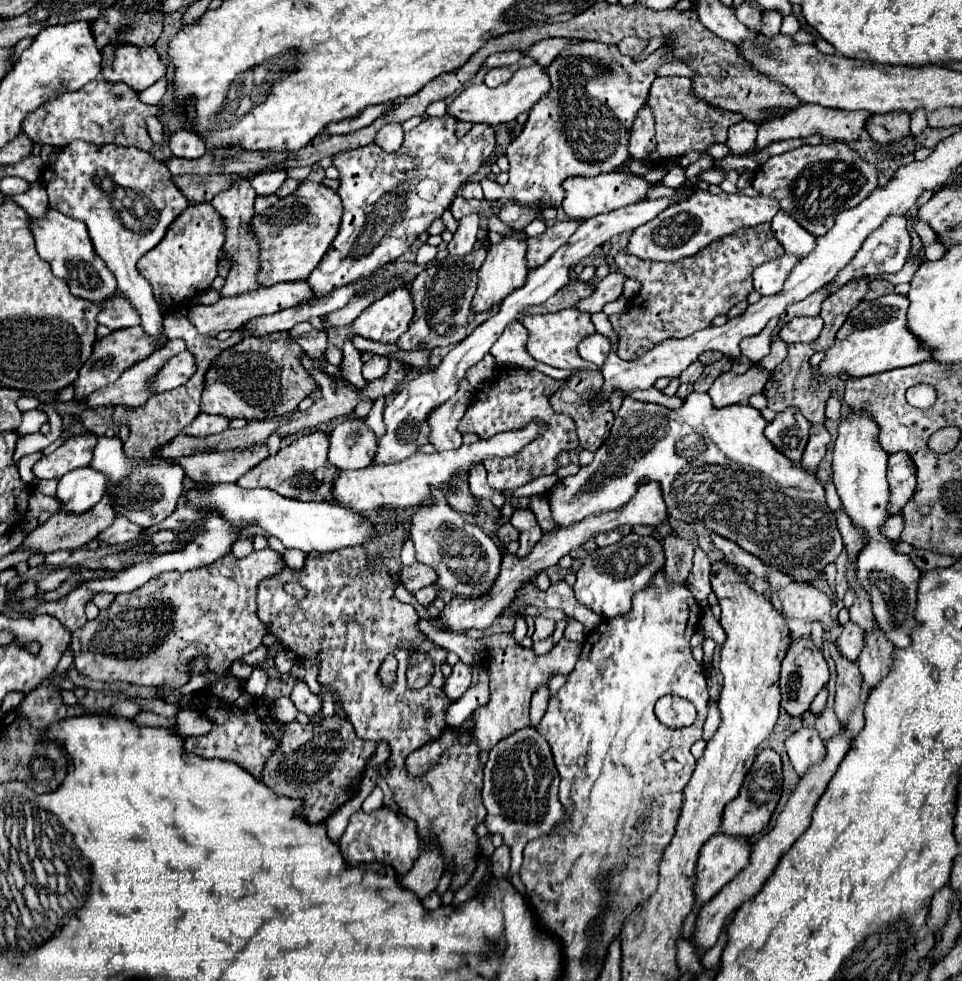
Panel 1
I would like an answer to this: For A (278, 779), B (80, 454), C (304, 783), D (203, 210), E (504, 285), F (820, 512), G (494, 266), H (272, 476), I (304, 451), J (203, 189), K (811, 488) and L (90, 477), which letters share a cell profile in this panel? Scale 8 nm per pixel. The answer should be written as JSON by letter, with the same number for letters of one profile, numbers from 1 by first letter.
{"A":1,"B":2,"C":1,"D":3,"E":4,"F":5,"G":4,"H":6,"I":6,"J":7,"K":5,"L":8}

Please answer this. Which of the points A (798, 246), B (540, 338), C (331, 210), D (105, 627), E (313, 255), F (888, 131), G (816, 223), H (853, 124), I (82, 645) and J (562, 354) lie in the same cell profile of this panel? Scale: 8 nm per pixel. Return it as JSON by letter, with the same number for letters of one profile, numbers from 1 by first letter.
{"A":1,"B":2,"C":3,"D":4,"E":3,"F":5,"G":6,"H":7,"I":4,"J":2}

